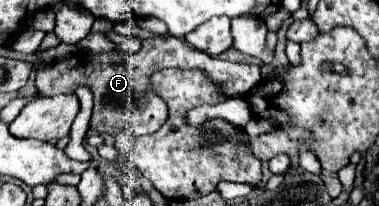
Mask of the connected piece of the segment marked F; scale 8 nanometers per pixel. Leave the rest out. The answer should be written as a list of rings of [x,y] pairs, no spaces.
[[[182,37],[168,39],[146,39],[138,53],[124,59],[124,53],[112,49],[108,53],[88,53],[78,51],[68,59],[48,63],[36,73],[36,89],[40,95],[54,97],[60,93],[74,93],[80,85],[86,85],[94,95],[94,113],[90,129],[96,133],[116,135],[120,129],[128,129],[134,137],[158,131],[168,119],[168,105],[154,93],[150,77],[162,69],[200,69],[210,75],[214,83],[222,83],[222,93],[230,97],[240,97],[260,83],[260,65],[240,65],[206,55],[204,51],[192,49]]]

